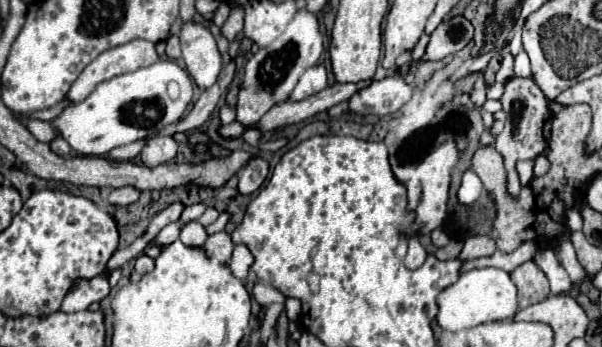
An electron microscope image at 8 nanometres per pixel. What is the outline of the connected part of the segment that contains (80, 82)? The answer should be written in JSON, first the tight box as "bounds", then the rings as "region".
{"bounds":[67,39,157,101],"region":[[[135,39],[125,45],[113,47],[105,53],[101,53],[95,61],[91,61],[83,69],[83,73],[71,85],[67,97],[71,101],[81,101],[95,89],[97,83],[111,79],[115,75],[137,71],[139,67],[147,67],[155,61],[157,61],[157,53],[155,53],[155,45],[151,41]]]}

